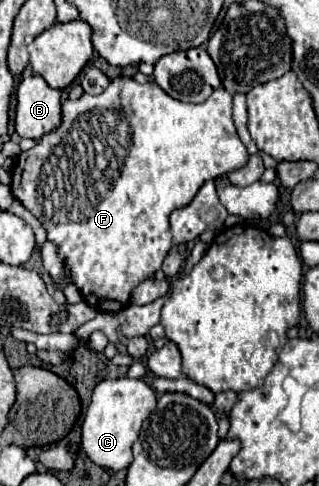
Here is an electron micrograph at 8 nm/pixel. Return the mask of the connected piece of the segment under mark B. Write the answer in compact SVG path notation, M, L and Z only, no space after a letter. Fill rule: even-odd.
M40 75L24 77L16 89L16 133L20 137L40 139L52 129L60 127L62 121L62 93L48 87Z

